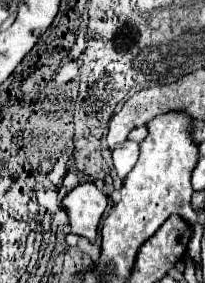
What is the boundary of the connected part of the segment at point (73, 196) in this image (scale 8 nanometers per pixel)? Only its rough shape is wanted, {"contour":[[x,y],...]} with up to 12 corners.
{"contour":[[80,183],[64,199],[70,229],[96,241],[106,195]]}

